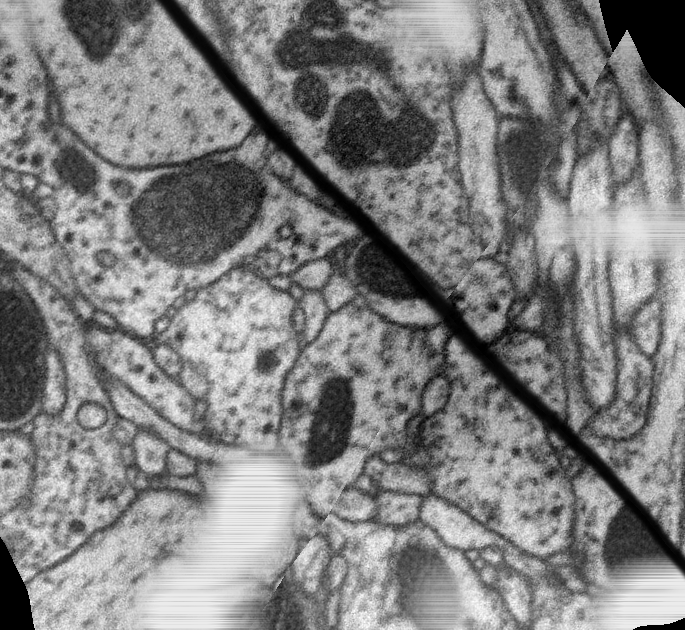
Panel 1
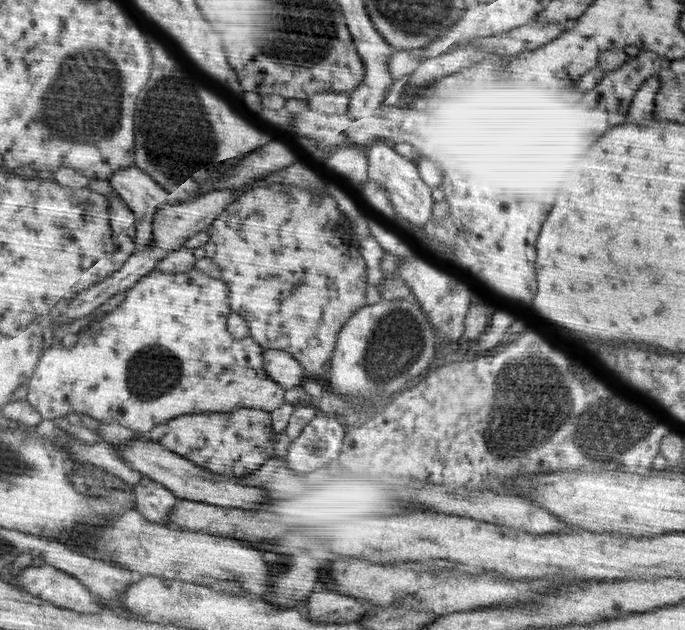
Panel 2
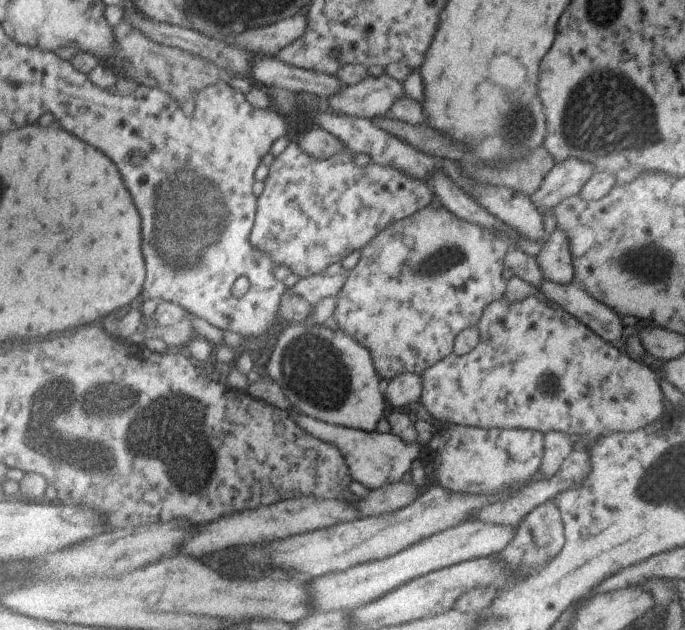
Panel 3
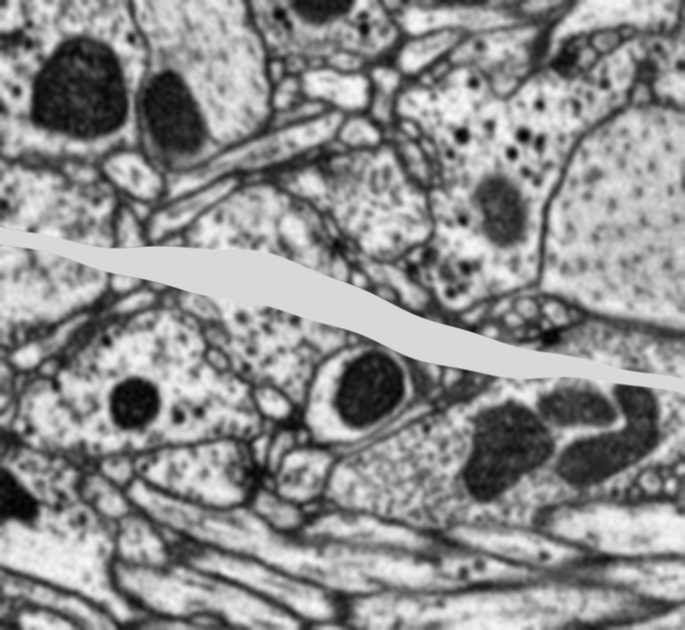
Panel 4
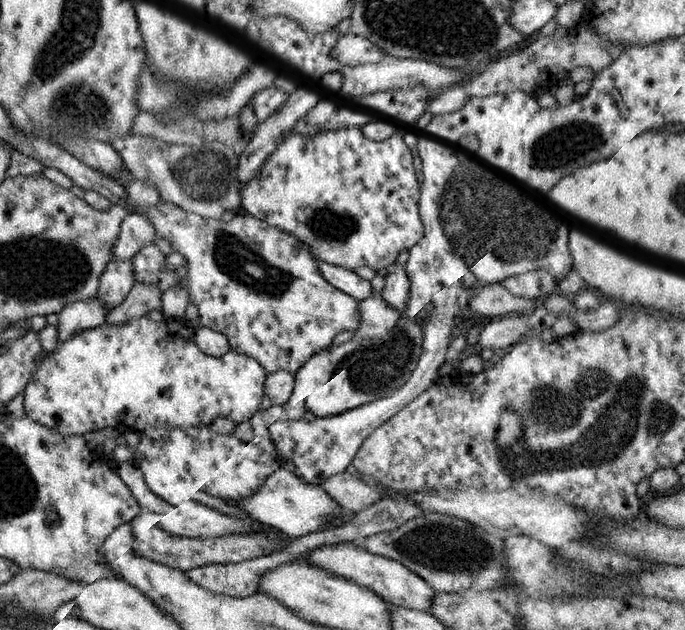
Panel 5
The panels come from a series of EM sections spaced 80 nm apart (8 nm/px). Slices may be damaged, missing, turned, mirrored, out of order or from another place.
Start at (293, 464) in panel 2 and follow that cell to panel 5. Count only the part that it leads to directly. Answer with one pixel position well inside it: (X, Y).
(485, 193)

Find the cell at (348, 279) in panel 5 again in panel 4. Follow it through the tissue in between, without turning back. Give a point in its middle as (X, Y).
(417, 300)

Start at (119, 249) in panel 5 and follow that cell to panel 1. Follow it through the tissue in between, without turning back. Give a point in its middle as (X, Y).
(347, 502)

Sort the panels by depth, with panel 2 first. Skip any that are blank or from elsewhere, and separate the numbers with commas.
2, 4, 3, 1, 5

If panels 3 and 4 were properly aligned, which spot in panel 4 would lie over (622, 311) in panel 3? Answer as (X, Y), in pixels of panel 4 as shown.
(60, 321)

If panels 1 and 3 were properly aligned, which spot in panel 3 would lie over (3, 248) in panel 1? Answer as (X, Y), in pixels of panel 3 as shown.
(146, 30)

